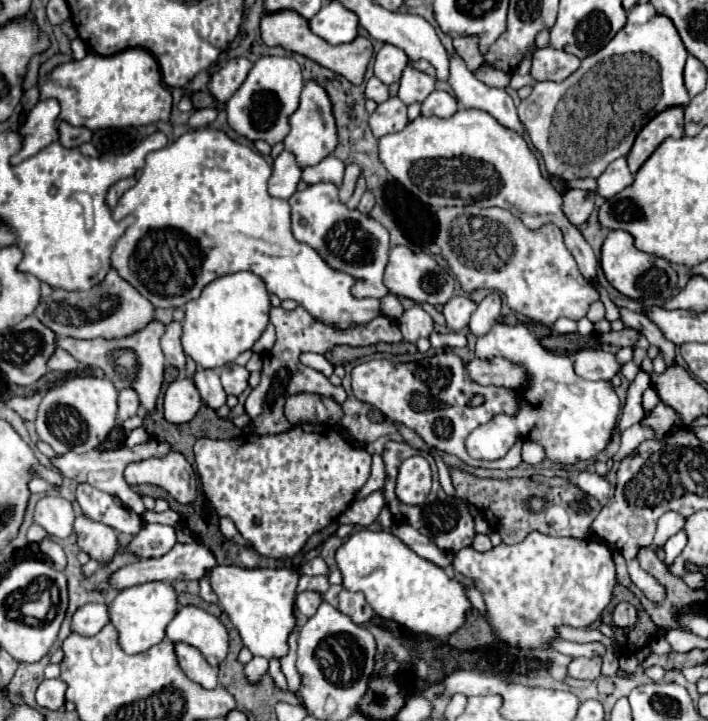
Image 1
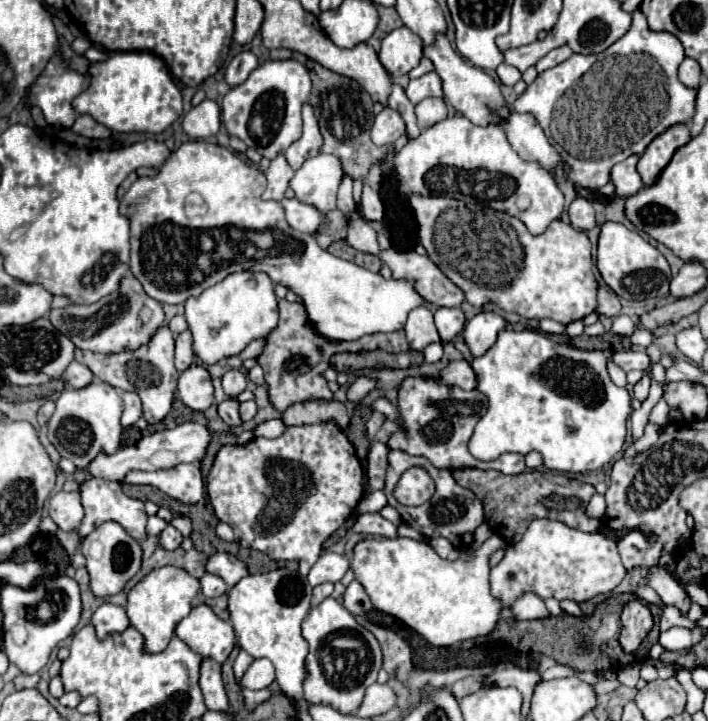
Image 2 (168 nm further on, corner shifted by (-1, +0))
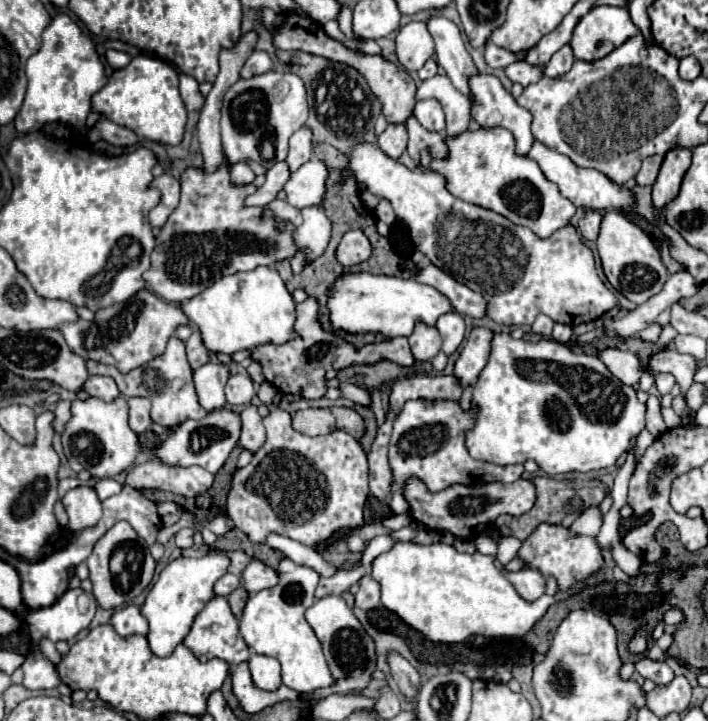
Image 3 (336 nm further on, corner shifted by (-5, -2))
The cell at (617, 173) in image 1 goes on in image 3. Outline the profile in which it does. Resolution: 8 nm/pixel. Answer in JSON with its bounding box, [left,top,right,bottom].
[635,155,663,187]

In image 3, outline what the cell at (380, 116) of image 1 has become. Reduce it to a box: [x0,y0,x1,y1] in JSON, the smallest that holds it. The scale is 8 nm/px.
[377,123,407,159]

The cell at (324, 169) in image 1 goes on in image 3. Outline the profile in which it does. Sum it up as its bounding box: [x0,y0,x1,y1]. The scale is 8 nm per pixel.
[285,157,329,207]

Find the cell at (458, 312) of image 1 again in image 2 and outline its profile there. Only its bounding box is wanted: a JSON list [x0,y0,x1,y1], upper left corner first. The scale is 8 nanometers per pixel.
[435,307,465,343]

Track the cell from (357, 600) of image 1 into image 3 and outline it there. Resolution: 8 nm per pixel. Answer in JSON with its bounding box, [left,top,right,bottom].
[355,575,379,611]

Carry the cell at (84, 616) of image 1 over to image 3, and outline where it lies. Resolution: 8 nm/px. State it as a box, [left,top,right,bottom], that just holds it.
[109,605,147,637]

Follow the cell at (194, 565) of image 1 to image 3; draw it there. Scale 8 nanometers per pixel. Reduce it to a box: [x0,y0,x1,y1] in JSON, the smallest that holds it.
[239,559,277,593]

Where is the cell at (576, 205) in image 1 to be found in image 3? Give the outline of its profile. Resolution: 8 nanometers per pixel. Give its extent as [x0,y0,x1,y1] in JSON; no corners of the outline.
[579,209,601,241]

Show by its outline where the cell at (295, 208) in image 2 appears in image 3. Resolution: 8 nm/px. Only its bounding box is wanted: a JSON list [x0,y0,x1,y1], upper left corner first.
[267,199,303,227]

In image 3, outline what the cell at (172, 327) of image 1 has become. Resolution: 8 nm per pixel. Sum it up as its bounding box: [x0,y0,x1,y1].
[185,329,209,369]

